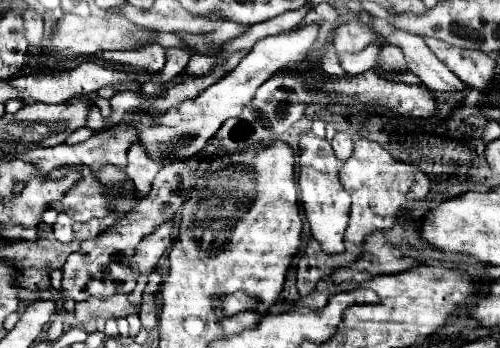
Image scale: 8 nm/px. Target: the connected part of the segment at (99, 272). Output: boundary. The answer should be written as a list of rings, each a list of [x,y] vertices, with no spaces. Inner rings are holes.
[[[141,198],[131,218],[121,220],[113,230],[107,230],[93,240],[83,240],[81,248],[73,252],[63,266],[61,298],[73,298],[75,302],[83,302],[89,296],[107,298],[113,294],[129,294],[135,288],[135,276],[133,276],[133,270],[129,268],[129,260],[137,244],[143,240],[143,236],[151,234],[159,224],[167,220],[169,218],[165,218],[165,208]]]

